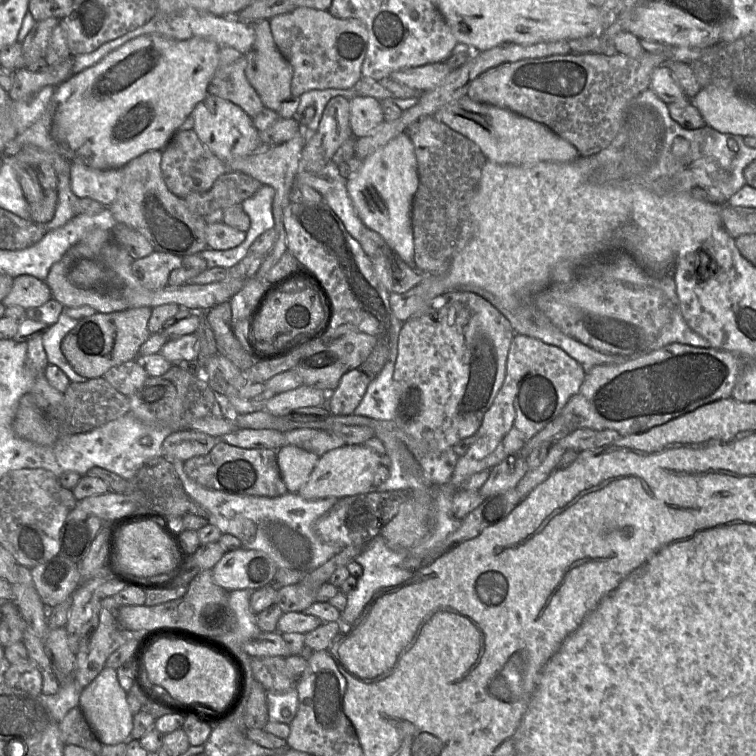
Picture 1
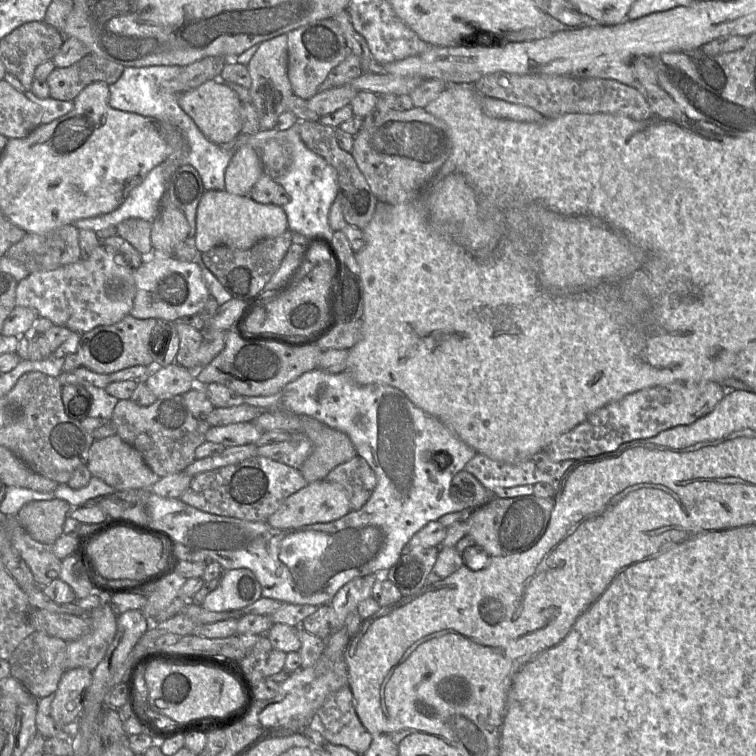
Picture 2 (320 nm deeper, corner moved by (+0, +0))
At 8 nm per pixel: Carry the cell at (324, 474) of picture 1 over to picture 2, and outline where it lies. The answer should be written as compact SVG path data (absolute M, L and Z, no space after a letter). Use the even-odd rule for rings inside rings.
M327 480L308 483L298 492L290 495L267 520L268 524L280 530L297 530L316 523L328 523L340 519L351 510L345 489Z

